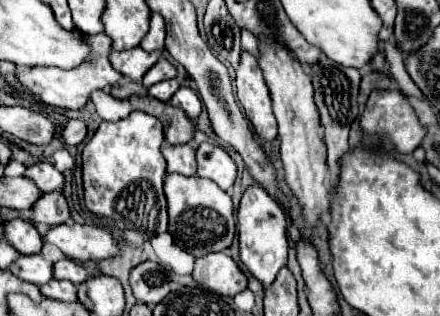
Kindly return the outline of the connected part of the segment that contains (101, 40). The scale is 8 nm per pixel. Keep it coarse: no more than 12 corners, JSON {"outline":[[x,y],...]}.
{"outline":[[86,37],[92,51],[70,71],[18,71],[46,105],[82,109],[122,75],[110,65],[112,39]]}

